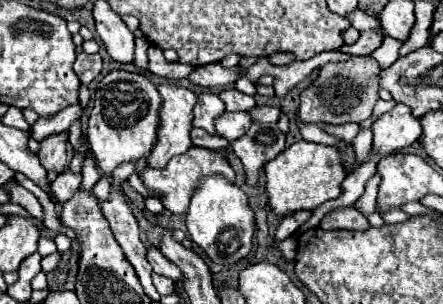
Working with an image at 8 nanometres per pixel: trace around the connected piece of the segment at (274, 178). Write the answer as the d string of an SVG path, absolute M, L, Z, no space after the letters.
M299 141L289 149L285 149L283 153L279 153L277 159L265 165L265 177L267 177L265 181L267 203L279 217L285 217L287 213L293 215L295 211L301 209L311 211L329 199L337 199L343 193L341 183L347 177L347 173L341 165L337 149L319 143Z

